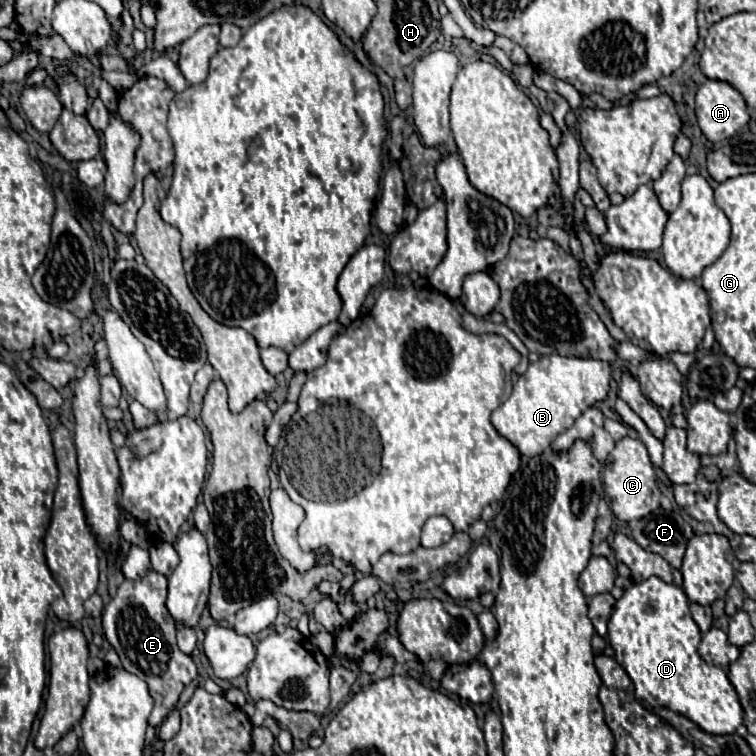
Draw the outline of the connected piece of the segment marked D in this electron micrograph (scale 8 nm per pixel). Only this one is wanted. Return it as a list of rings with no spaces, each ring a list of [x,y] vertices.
[[[650,577],[642,585],[630,585],[624,589],[622,597],[616,601],[612,617],[608,621],[608,639],[610,645],[616,651],[616,661],[624,667],[624,671],[630,675],[636,699],[650,705],[650,707],[666,707],[672,709],[690,721],[694,721],[700,729],[712,735],[726,735],[734,733],[742,725],[742,705],[738,701],[736,689],[728,681],[722,667],[708,665],[698,655],[698,643],[700,643],[700,629],[694,623],[688,599],[682,587],[674,583],[666,583],[660,577]]]

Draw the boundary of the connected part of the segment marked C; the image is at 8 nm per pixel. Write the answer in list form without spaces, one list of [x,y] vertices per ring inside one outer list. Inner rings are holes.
[[[624,437],[616,443],[612,453],[606,459],[606,471],[604,471],[604,493],[610,499],[610,507],[614,515],[620,521],[634,521],[640,517],[646,517],[654,509],[660,507],[660,489],[654,475],[654,467],[650,461],[650,455],[640,439]]]

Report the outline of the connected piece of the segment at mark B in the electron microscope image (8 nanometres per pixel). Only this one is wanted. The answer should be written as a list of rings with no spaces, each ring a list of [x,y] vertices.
[[[546,355],[540,357],[536,363],[530,363],[528,371],[518,377],[510,397],[492,413],[492,425],[496,431],[506,437],[518,451],[526,457],[536,457],[544,453],[550,443],[562,431],[570,429],[574,421],[592,405],[604,401],[610,391],[610,377],[612,377],[612,363],[610,361],[596,361],[596,359],[580,359],[580,357],[562,357],[562,355]]]

